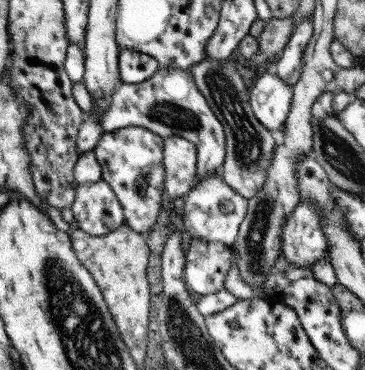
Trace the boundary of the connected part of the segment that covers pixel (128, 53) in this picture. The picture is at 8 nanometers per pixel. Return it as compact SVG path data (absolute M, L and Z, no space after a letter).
M119 49L118 64L120 81L123 83L143 83L153 77L160 68L159 62L145 53L132 49Z

